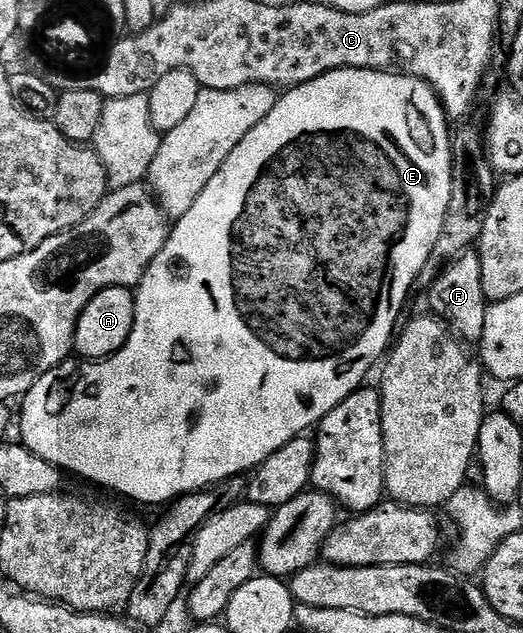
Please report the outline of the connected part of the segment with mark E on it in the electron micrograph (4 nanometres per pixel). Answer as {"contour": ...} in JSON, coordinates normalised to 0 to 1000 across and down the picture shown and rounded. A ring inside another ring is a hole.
{"contour":[[[660,104],[656,111],[637,111],[620,120],[604,120],[604,126],[589,126],[581,133],[549,141],[533,153],[520,177],[512,177],[512,183],[505,190],[497,190],[497,196],[489,196],[489,202],[482,202],[482,209],[474,209],[474,215],[467,215],[467,221],[459,221],[459,227],[451,227],[451,234],[444,234],[444,246],[436,246],[436,253],[428,253],[428,259],[421,259],[421,272],[413,272],[413,278],[405,278],[405,284],[398,284],[390,303],[382,303],[382,310],[375,310],[375,322],[367,322],[367,329],[359,329],[359,335],[352,335],[352,341],[331,352],[325,378],[314,385],[306,404],[298,404],[298,411],[291,411],[283,430],[260,453],[256,523],[237,543],[237,550],[229,550],[229,556],[222,556],[210,566],[119,572],[84,594],[76,594],[76,600],[69,600],[69,607],[40,630],[40,697],[63,717],[73,717],[84,727],[92,727],[128,750],[151,749],[153,754],[166,755],[168,760],[182,761],[187,768],[205,768],[207,773],[220,774],[222,779],[235,780],[237,785],[250,787],[256,793],[273,793],[279,799],[302,799],[308,793],[325,796],[354,782],[375,780],[396,771],[438,763],[463,752],[463,747],[468,750],[472,746],[491,742],[499,730],[512,727],[512,720],[520,720],[520,714],[543,708],[543,701],[551,701],[551,695],[598,681],[616,660],[627,657],[627,651],[635,651],[635,645],[642,645],[642,638],[656,635],[667,622],[675,622],[698,605],[692,602],[706,594],[707,583],[723,570],[725,577],[732,570],[734,561],[748,551],[750,536],[763,520],[761,501],[767,499],[769,488],[776,483],[776,469],[782,468],[784,457],[793,457],[811,417],[818,417],[818,404],[826,404],[826,392],[834,392],[834,379],[841,379],[841,367],[849,360],[849,341],[857,335],[857,316],[864,316],[864,284],[868,283],[864,201],[859,199],[862,194],[857,191],[855,177],[845,167],[845,158],[837,153],[836,142],[820,136],[811,125],[793,123],[788,117],[746,115],[744,109],[690,111]]]}

